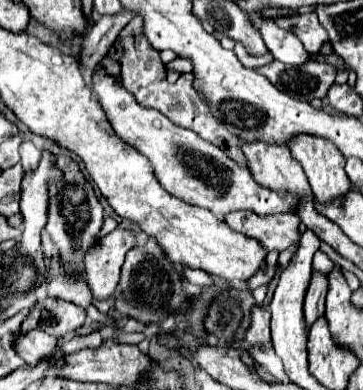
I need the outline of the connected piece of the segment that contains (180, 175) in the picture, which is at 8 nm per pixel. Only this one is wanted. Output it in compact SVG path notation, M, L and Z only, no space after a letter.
M101 64L93 72L93 92L97 94L99 104L105 110L109 124L113 126L113 134L117 132L117 138L121 138L127 146L139 150L151 162L155 178L175 198L187 204L207 208L217 218L223 218L225 214L235 210L253 210L265 216L295 208L295 196L289 194L281 198L275 192L261 188L253 180L249 170L241 168L221 148L213 146L207 140L201 140L195 132L187 128L175 126L161 112L137 104L133 94L125 90L123 80L119 76L111 76Z

